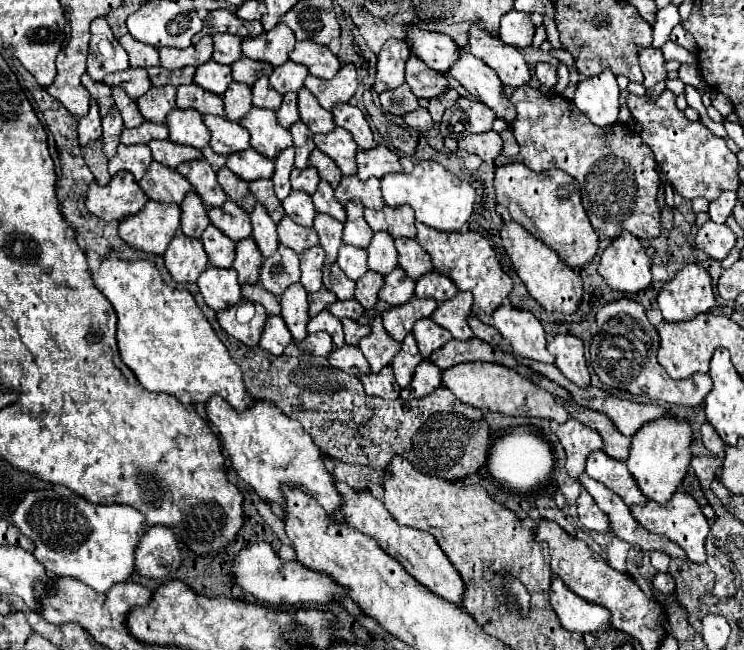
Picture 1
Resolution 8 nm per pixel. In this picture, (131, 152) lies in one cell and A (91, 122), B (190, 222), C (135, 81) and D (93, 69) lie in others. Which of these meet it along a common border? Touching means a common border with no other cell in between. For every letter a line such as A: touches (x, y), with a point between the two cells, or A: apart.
A: apart
B: apart
C: apart
D: apart

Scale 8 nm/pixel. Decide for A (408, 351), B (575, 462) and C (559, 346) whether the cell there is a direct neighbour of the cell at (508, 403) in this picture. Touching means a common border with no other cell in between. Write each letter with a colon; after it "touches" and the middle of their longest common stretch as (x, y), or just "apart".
A: apart
B: touches (559, 422)
C: apart

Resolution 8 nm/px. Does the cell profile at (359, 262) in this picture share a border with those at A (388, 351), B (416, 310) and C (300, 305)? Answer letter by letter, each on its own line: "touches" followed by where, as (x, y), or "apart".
A: apart
B: apart
C: apart

